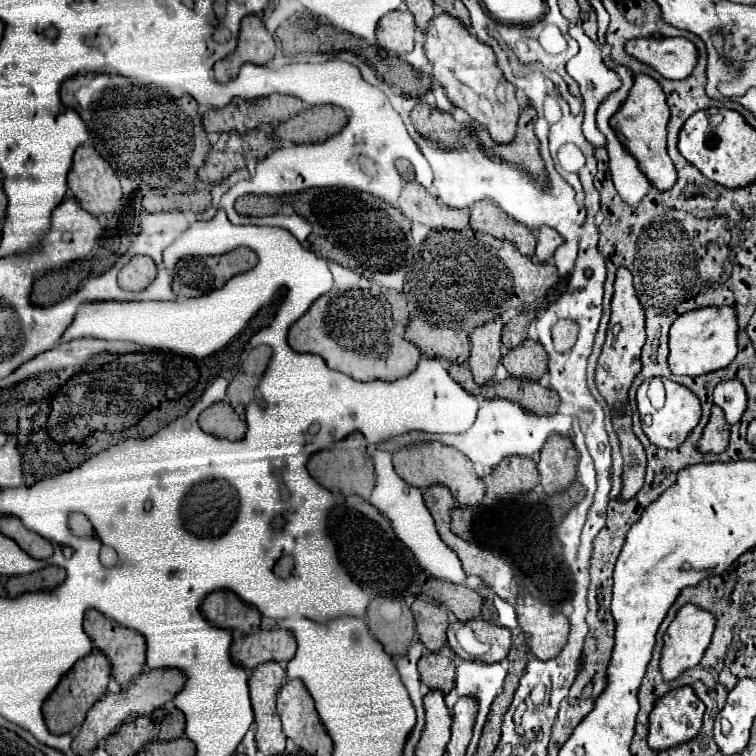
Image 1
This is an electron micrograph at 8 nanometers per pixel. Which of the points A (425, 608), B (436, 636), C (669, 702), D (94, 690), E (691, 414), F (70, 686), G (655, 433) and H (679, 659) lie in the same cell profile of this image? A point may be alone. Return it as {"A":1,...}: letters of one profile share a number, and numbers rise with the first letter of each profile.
{"A":1,"B":1,"C":2,"D":3,"E":4,"F":3,"G":4,"H":5}

